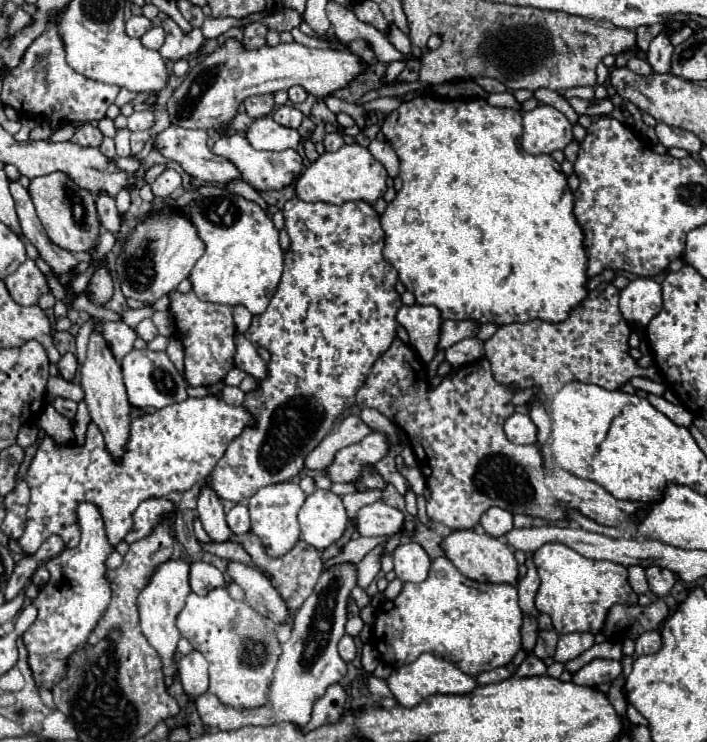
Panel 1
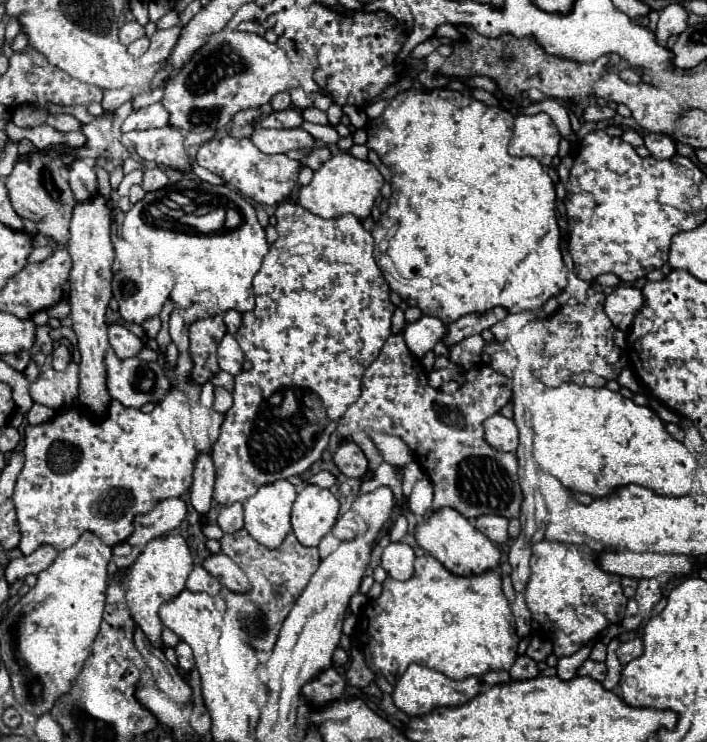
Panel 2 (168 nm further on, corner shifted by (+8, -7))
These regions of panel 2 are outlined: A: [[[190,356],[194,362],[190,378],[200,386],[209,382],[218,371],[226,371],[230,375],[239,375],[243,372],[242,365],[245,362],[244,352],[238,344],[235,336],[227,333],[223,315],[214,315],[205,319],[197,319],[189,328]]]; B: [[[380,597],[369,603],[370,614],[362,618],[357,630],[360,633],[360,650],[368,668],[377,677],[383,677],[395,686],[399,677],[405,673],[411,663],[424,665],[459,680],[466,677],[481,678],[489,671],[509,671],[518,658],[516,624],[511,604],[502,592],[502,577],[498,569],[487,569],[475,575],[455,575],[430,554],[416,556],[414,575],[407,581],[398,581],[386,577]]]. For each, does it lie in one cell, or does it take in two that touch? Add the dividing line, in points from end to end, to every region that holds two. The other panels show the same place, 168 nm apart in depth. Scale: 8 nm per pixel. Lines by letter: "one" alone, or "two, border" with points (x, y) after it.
A: two, border (226, 331), (216, 347), (217, 365), (221, 370)
B: one

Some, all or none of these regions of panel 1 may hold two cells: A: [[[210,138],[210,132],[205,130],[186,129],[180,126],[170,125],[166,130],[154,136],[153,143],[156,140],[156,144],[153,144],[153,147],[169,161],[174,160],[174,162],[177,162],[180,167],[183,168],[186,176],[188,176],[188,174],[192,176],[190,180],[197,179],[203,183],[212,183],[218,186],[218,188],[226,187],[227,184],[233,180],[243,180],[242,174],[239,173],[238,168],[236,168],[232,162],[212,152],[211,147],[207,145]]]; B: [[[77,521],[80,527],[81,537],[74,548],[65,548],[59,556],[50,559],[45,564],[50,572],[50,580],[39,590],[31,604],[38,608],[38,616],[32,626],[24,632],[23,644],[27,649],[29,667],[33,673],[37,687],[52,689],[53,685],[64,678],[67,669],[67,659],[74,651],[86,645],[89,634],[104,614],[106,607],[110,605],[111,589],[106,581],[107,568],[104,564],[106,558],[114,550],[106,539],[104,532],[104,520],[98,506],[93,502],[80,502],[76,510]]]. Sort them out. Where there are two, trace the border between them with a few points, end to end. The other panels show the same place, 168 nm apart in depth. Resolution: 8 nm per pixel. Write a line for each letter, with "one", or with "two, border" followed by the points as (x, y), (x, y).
A: one
B: one

